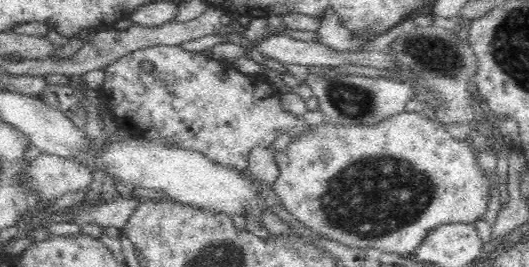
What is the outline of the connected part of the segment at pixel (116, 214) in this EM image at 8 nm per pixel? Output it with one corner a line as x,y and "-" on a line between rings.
119,195
113,202
84,204
75,211
75,216
69,223
80,226
97,223
103,228
112,226
124,229
138,204
139,199
136,197
123,198

